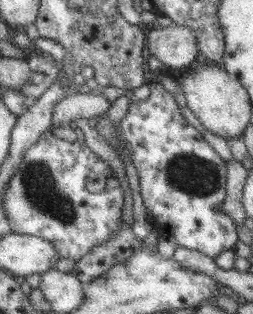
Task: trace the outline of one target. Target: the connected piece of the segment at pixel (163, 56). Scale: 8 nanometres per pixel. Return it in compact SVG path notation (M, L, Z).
M171 24L166 27L151 29L145 38L147 53L156 57L163 65L173 69L183 65L193 64L193 60L199 55L194 33L188 27Z

